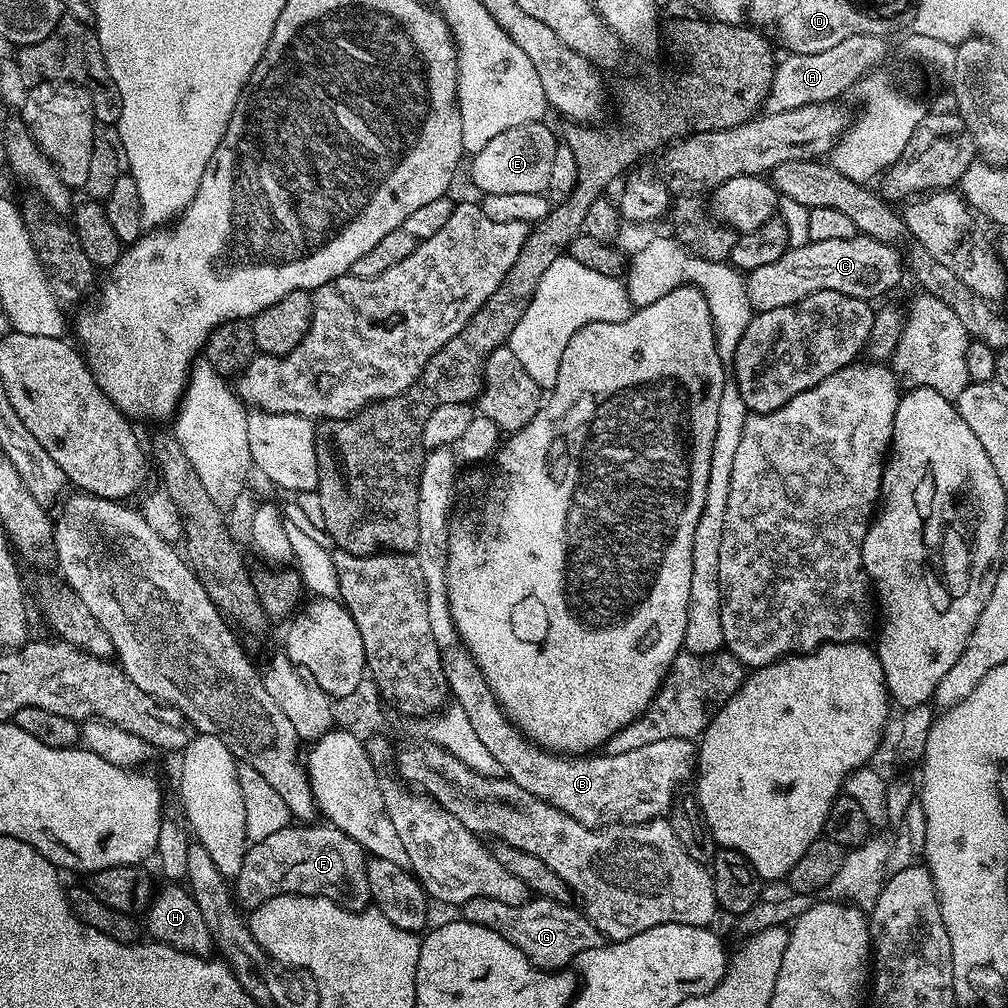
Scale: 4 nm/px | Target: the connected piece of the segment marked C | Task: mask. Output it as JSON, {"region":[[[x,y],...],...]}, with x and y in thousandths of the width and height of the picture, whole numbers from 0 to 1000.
{"region":[[[854,232],[847,236],[827,236],[824,240],[804,240],[800,244],[783,246],[772,260],[763,260],[741,271],[742,295],[750,310],[784,304],[815,288],[827,288],[831,292],[843,292],[843,296],[869,300],[872,294],[891,285],[893,276],[898,273],[898,255],[892,248],[888,242],[877,242]]]}

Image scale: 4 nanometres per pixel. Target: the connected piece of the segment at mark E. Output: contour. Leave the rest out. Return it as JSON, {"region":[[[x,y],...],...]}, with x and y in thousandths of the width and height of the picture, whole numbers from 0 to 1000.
{"region":[[[543,122],[519,123],[506,129],[498,129],[478,149],[467,156],[464,175],[476,192],[534,192],[543,188],[546,181],[546,161],[550,161],[550,149],[554,142]]]}

